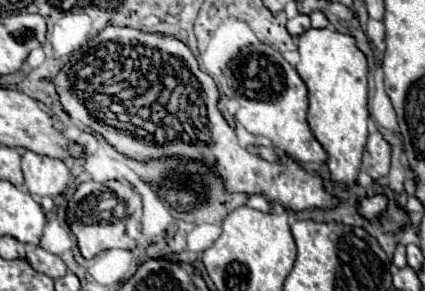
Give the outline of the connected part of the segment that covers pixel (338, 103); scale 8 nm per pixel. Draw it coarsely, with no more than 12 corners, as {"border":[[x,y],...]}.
{"border":[[352,35],[298,37],[310,129],[338,183],[368,137],[366,55]]}

